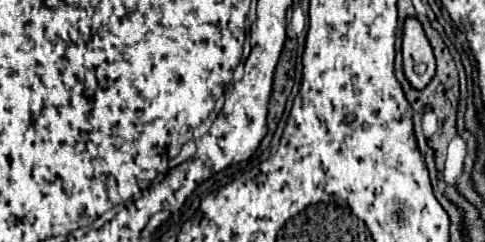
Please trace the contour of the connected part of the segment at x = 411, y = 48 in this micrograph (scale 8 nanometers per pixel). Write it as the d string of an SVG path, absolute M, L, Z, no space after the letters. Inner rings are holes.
M409 17L403 27L403 63L405 63L405 77L415 89L423 89L435 75L433 47L429 45L425 31L415 17ZM415 63L425 63L427 69L421 75L417 75L413 71Z

